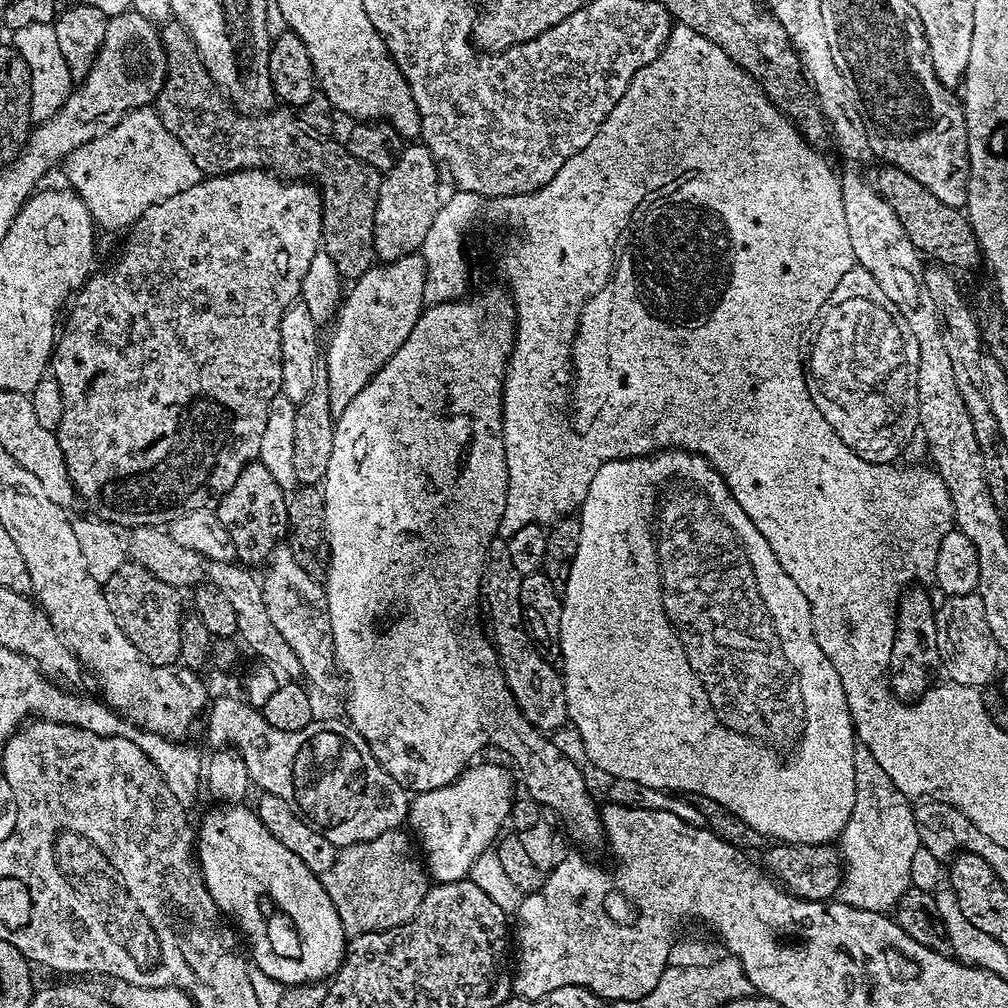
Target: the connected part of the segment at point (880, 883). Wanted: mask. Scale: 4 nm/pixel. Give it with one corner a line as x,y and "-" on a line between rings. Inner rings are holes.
857,746
854,750
854,810
850,810
850,818
838,841
838,851
844,866
844,874
840,878
839,903
849,904
858,910
891,913
902,894
912,887
910,862
920,848
916,814
909,797
904,796
902,790
894,786
894,782
890,782
886,770
878,766
870,750

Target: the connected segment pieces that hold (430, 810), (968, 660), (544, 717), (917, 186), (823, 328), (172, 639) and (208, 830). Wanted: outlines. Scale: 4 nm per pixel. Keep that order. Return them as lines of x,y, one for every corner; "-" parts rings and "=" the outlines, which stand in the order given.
480,763
465,768
454,782
438,790
418,792
411,797
406,824
420,835
418,848
433,881
449,884
465,879
477,858
497,843
500,827
509,823
514,801
513,773
500,764
=
976,593
949,596
944,605
936,608
936,629
938,630
938,654
940,668
953,684
983,689
992,679
995,681
996,667
1002,653
990,626
986,626
986,610
982,610
982,598
=
504,538
493,540
488,547
488,562
482,577
482,596
486,601
486,616
492,619
490,639
496,646
500,659
500,669
508,683
510,694
522,710
526,722
530,722
540,732
556,734
563,724
569,723
566,706
566,690
561,669
551,660
547,660
536,647
522,614
522,582
518,566
510,559
508,541
=
891,166
881,167
881,172
874,176
874,187
880,197
887,202
890,210
898,214
898,222
902,222
902,230
914,242
914,246
925,257
941,260
948,268
981,267
982,253
980,243
970,226
967,215
961,209
946,206
922,182
910,178
906,170
=
854,266
842,274
824,305
815,332
808,389
818,410
822,410
822,418
826,418
826,422
834,426
834,434
866,462
893,463
895,456
907,446
912,431
915,433
918,428
918,346
910,330
898,319
886,294
882,294
878,282
874,282
870,270
=
125,562
102,587
114,622
118,622
122,634
134,642
143,659
158,666
179,661
179,622
186,608
184,604
180,605
181,593
174,586
162,582
162,578
154,578
150,570
138,563
=
240,802
216,806
220,808
210,809
204,821
198,824
194,851
206,890
210,890
210,898
214,898
220,911
238,929
239,935
248,939
247,951
251,963
262,970
262,974
285,986
327,981
336,975
343,964
346,951
346,933
338,911
324,889
321,877
311,872
298,854
286,850
286,846
282,846
282,842
278,842
278,838
266,830
251,807
244,806

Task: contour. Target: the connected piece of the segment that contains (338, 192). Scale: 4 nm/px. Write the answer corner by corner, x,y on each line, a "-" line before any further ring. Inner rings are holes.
169,22
163,25
162,39
164,53
168,59
168,77
164,79
162,90
154,101
154,111
160,121
182,142
186,154
194,158
194,166
205,177
225,176
228,172
238,172
245,168
263,168
292,182
318,182
320,199
324,202
324,230
322,248
326,256
337,264
337,270
344,278
355,278
368,271
377,263
372,235
374,234
374,214
378,210
378,194
382,174
374,166
354,158
343,143
332,138
321,138
311,132
291,107
277,106
265,116
239,116
232,108
220,101
221,89
210,78
200,60
196,44
182,25

